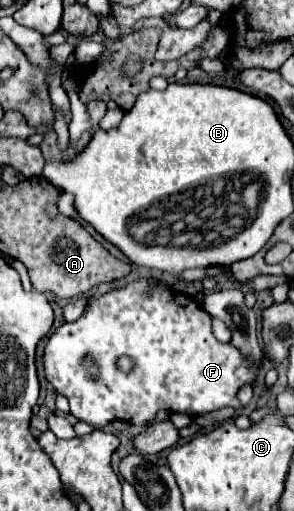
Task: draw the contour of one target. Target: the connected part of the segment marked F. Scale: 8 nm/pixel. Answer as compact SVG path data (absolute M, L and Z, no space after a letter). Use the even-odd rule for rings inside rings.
M138 279L138 281L132 281L128 285L124 285L122 289L114 289L98 299L90 299L88 305L84 307L80 319L76 319L74 323L64 323L60 325L48 339L46 347L44 347L44 355L42 355L42 361L44 361L44 375L46 375L46 381L54 387L54 391L58 395L64 395L70 403L70 415L74 415L78 421L84 421L92 427L106 427L108 423L120 419L120 421L128 421L132 425L138 425L138 427L146 427L148 421L152 421L156 417L158 411L168 411L168 413L184 413L184 415L204 415L204 413L210 413L210 411L216 411L216 409L222 409L222 407L234 407L234 409L240 409L240 401L238 401L238 391L242 385L254 385L256 379L258 379L258 371L260 371L260 365L262 361L252 361L248 357L244 357L234 345L224 345L220 343L214 333L212 333L212 317L210 313L206 313L196 301L194 297L190 295L184 295L184 293L178 293L174 291L170 285L166 285L164 281L156 281L156 283L150 283L150 279ZM120 357L130 357L134 361L134 369L124 373L118 369L118 359Z

